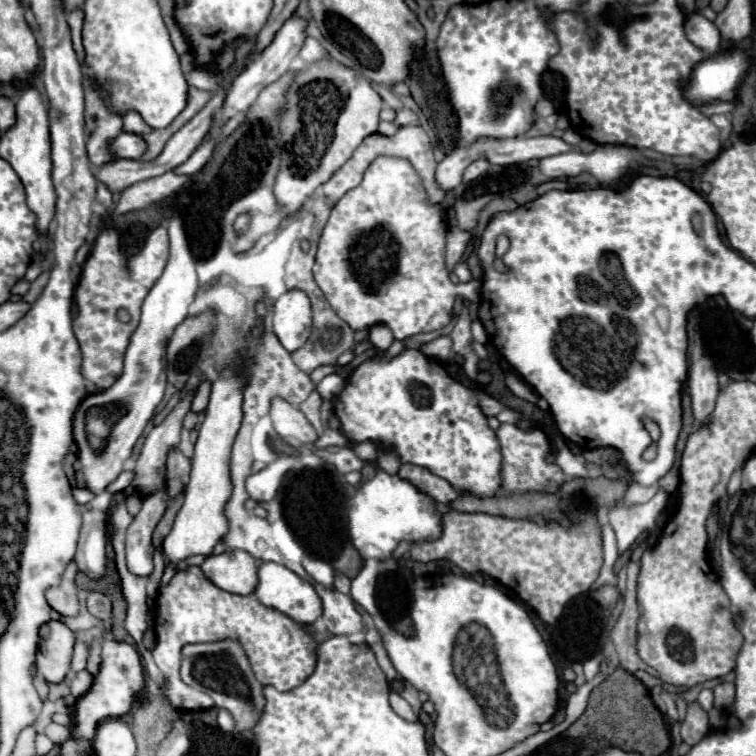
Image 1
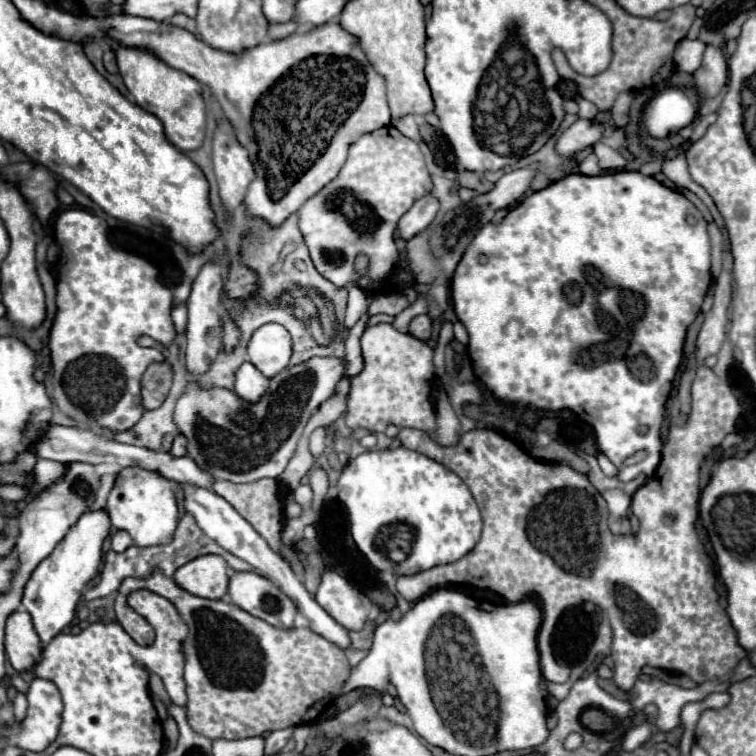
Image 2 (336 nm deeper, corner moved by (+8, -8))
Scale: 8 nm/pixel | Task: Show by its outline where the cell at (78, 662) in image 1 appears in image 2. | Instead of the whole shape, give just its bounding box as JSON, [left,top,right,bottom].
[13,679,61,751]

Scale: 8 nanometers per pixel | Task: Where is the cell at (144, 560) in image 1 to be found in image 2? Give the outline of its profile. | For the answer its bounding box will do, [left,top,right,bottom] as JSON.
[111,531,133,553]

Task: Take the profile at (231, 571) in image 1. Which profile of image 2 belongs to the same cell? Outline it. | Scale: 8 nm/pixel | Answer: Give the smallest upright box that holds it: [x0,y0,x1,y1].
[173,555,229,599]

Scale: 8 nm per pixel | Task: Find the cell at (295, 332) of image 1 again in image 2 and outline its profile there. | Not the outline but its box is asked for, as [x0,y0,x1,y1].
[247,323,293,377]

